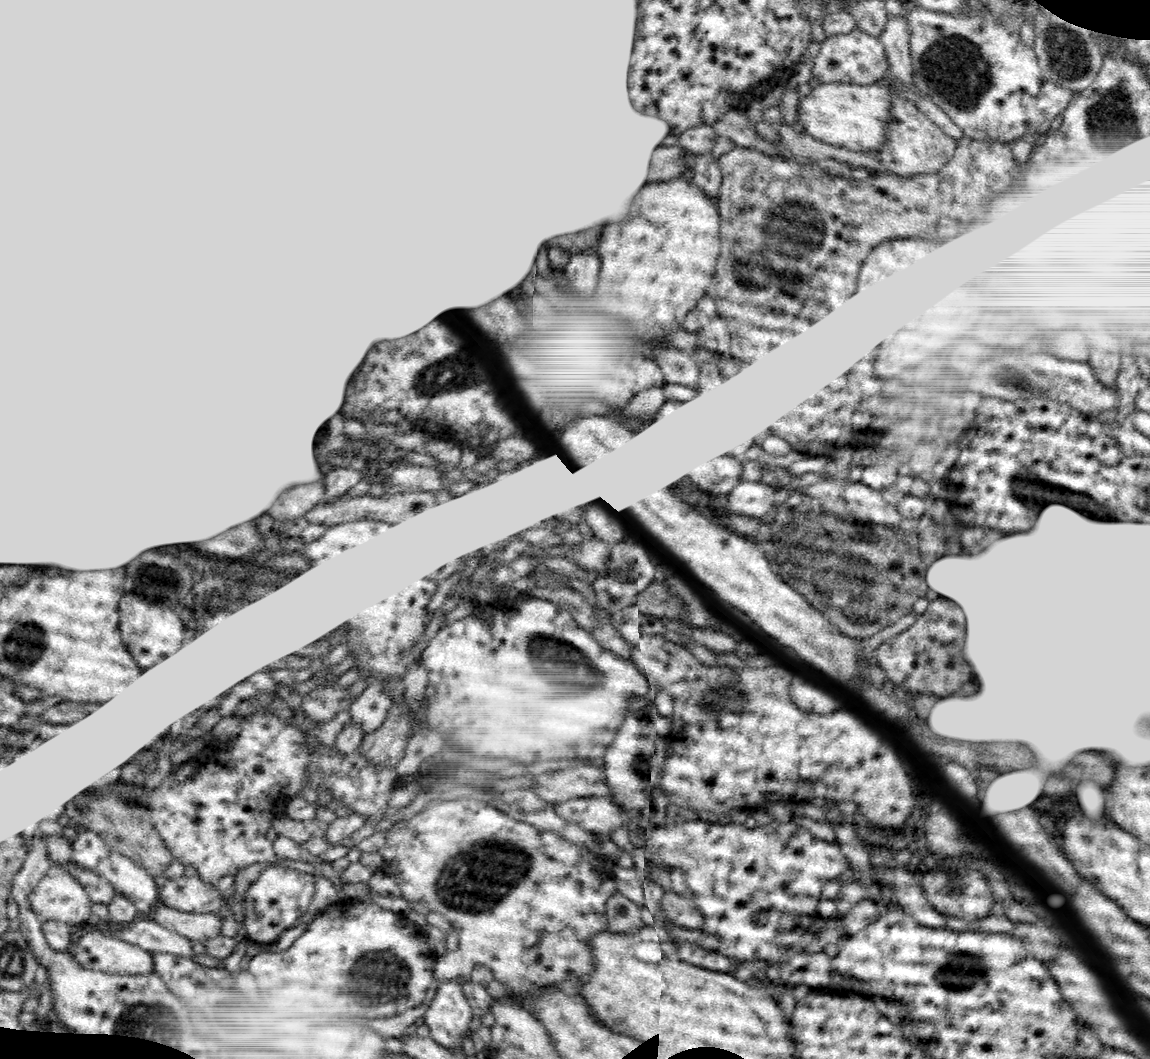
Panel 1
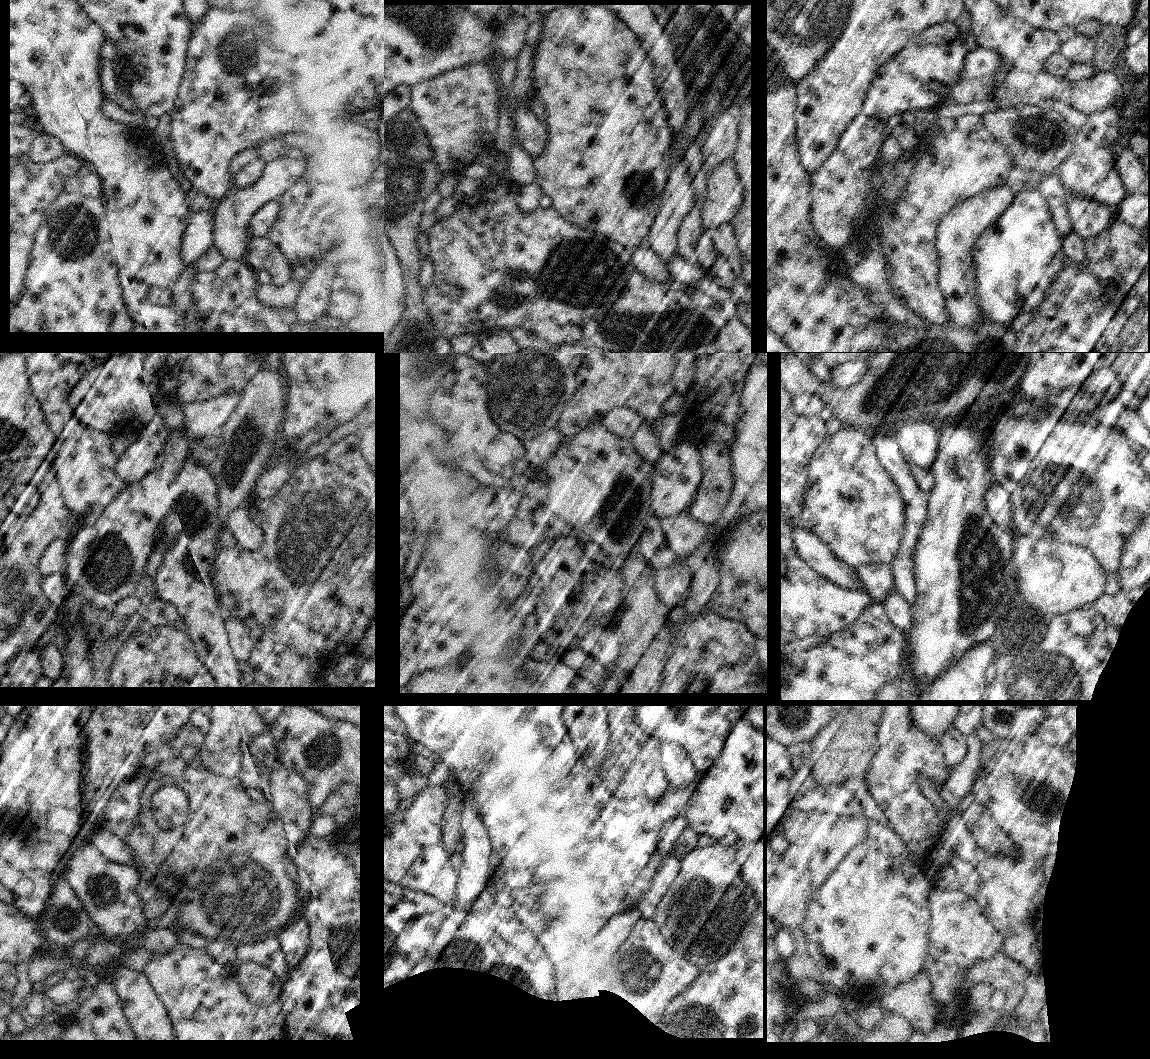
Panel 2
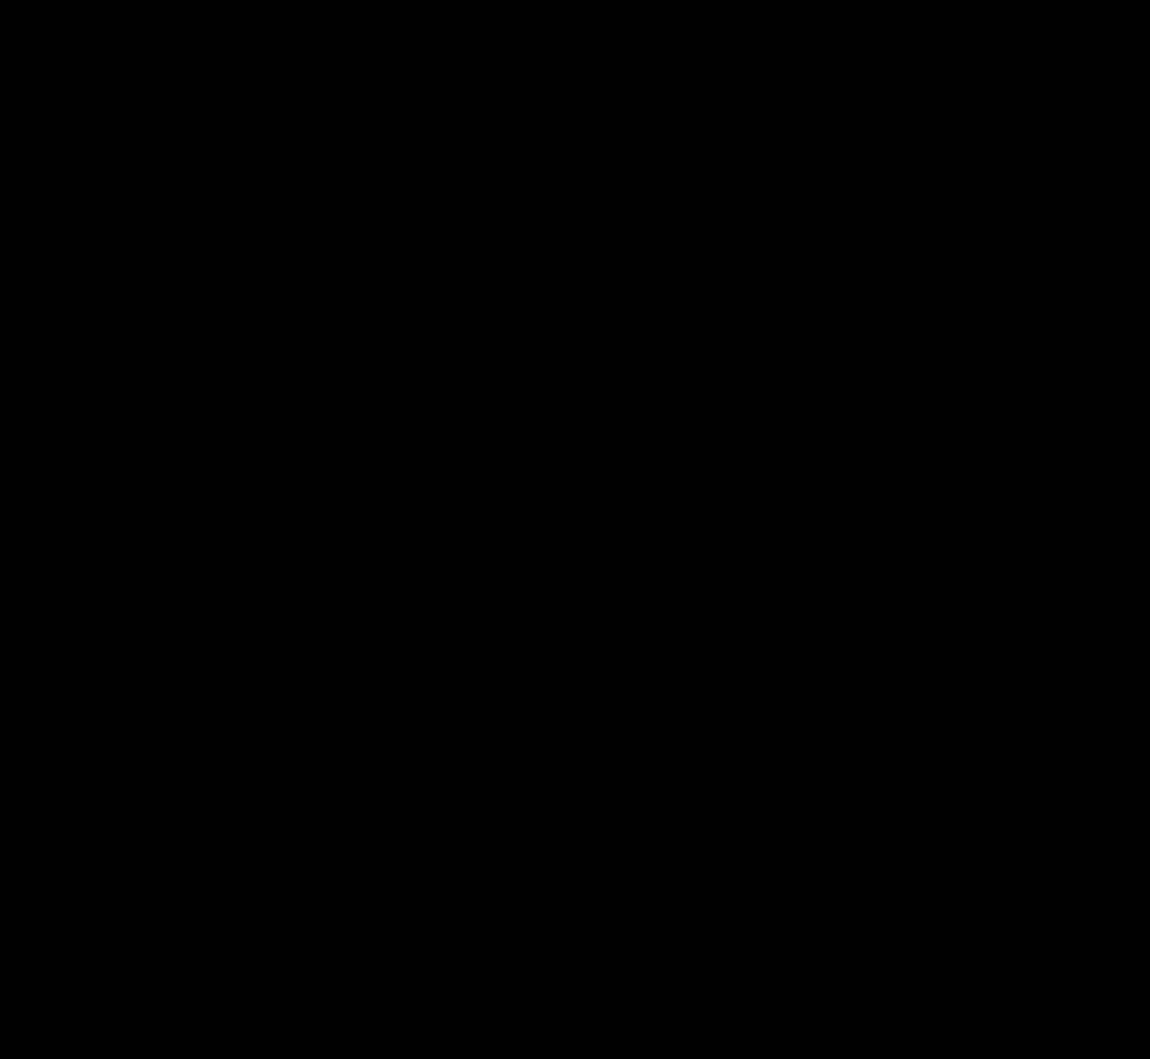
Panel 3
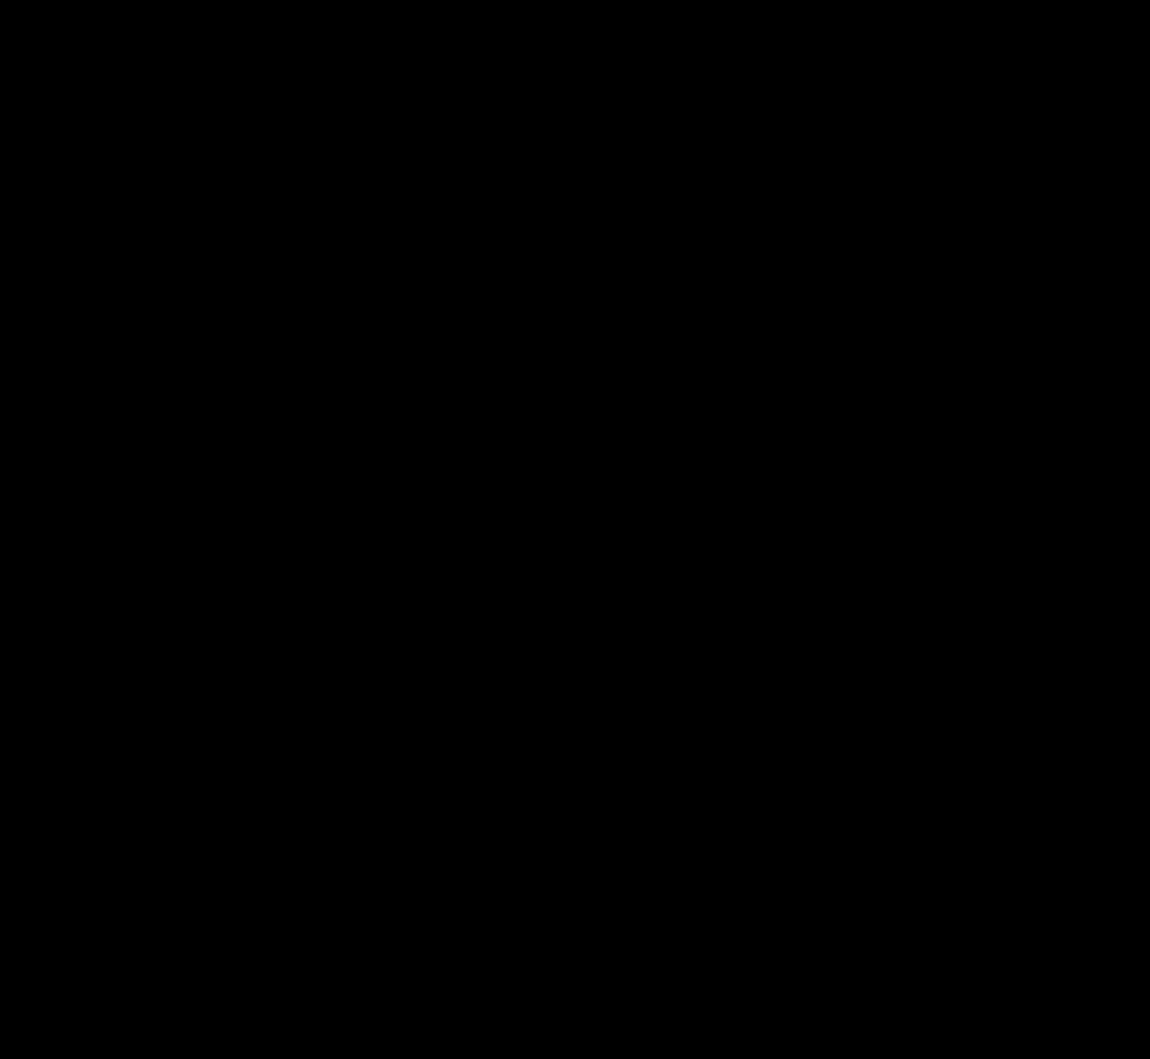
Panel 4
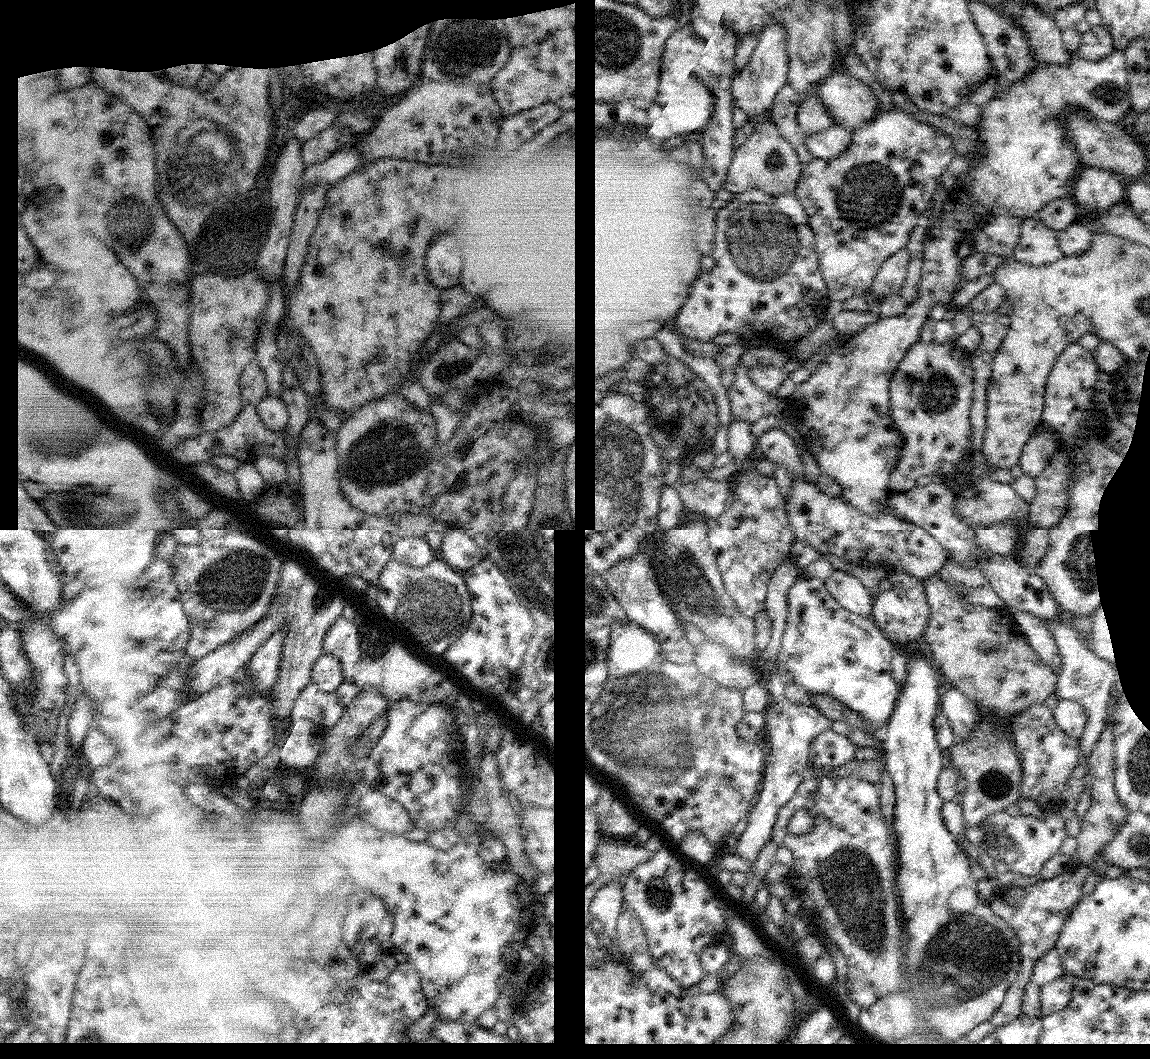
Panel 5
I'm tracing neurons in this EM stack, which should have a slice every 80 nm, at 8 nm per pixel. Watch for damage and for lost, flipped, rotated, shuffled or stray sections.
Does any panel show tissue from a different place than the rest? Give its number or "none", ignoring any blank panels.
1

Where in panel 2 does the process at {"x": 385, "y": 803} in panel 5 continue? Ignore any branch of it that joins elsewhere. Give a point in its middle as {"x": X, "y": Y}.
{"x": 604, "y": 644}

